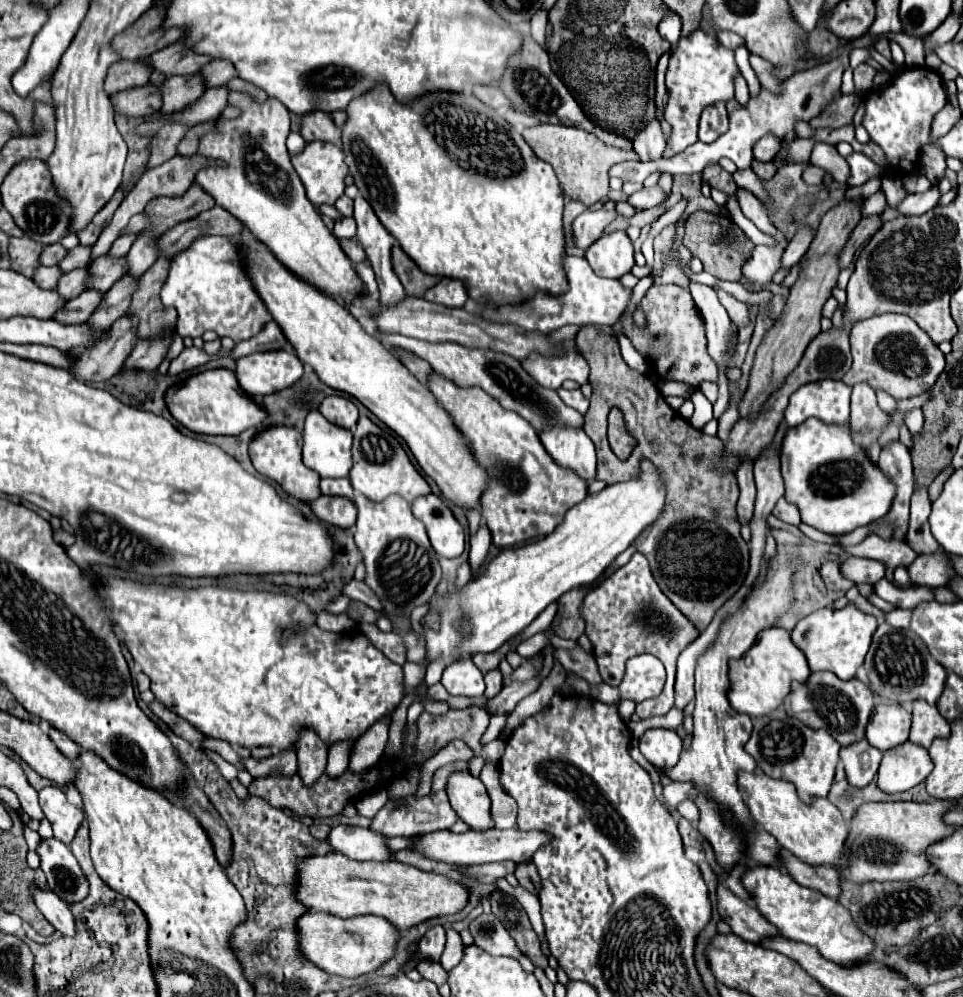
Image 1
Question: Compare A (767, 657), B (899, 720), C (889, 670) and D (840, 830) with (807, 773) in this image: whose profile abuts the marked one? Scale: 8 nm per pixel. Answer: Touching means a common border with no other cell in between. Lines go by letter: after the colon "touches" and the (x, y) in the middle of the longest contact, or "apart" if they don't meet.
A: touches (768, 713)
B: apart
C: apart
D: touches (793, 785)

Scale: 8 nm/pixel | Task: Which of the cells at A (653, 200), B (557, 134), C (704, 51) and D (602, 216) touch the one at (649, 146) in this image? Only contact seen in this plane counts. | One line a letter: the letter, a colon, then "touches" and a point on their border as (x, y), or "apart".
A: apart
B: touches (636, 154)
C: touches (664, 149)
D: apart

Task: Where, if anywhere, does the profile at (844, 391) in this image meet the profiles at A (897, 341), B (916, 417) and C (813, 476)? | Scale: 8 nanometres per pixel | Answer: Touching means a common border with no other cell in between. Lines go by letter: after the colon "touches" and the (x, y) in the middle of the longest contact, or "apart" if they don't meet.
A: touches (845, 384)
B: apart
C: touches (820, 420)

